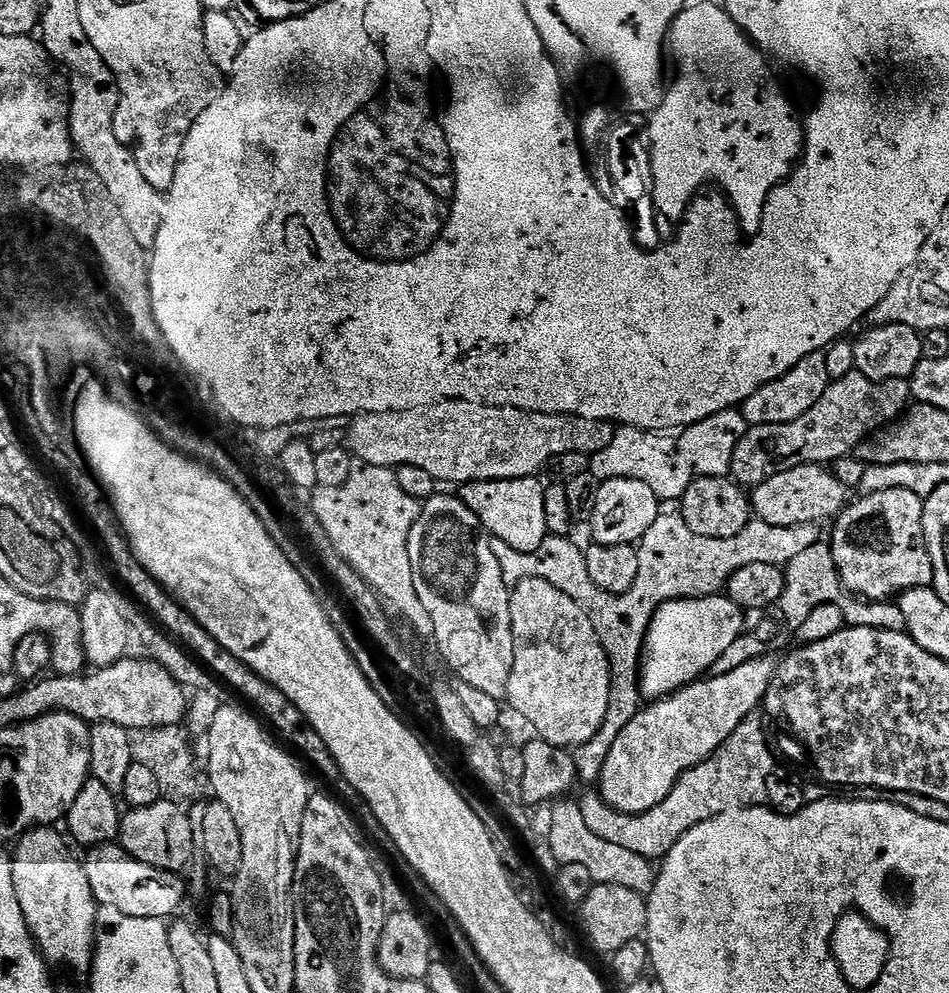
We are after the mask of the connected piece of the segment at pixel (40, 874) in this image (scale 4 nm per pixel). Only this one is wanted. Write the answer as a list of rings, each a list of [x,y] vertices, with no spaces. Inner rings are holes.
[[[37,826],[15,841],[16,853],[10,856],[12,881],[26,926],[45,961],[88,974],[92,971],[93,948],[96,947],[98,905],[83,863],[64,849],[65,837],[60,837],[56,830],[52,826]]]

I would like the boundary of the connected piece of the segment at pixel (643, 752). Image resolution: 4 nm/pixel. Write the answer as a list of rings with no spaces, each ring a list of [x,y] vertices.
[[[752,658],[740,663],[738,666],[730,669],[724,674],[718,676],[711,676],[702,678],[698,681],[693,681],[690,684],[685,685],[683,688],[680,688],[678,691],[673,692],[670,696],[661,697],[657,701],[653,701],[648,705],[645,705],[642,709],[638,711],[636,716],[628,722],[627,726],[624,726],[620,730],[619,734],[616,736],[614,743],[610,746],[610,751],[608,756],[603,764],[601,770],[601,776],[596,783],[596,788],[598,795],[602,797],[603,801],[606,802],[614,810],[618,810],[620,813],[630,813],[632,815],[640,815],[645,811],[648,811],[654,806],[658,805],[664,798],[670,794],[672,788],[675,786],[675,782],[685,773],[685,771],[690,770],[700,763],[703,763],[705,760],[710,757],[713,752],[715,752],[719,746],[722,745],[733,733],[739,731],[740,725],[744,718],[756,707],[758,708],[763,703],[763,698],[765,696],[766,690],[769,688],[769,682],[773,678],[773,674],[776,669],[775,661],[770,661],[766,658]]]

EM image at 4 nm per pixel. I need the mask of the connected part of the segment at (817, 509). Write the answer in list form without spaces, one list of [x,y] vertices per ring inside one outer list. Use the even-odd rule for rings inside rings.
[[[793,464],[765,475],[764,479],[751,489],[750,508],[755,519],[765,520],[767,524],[774,526],[816,526],[819,525],[819,520],[831,521],[840,515],[846,503],[844,494],[846,487],[827,467],[818,464]]]

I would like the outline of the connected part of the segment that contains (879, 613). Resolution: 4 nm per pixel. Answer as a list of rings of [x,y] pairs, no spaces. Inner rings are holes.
[[[824,549],[822,557],[819,560],[812,560],[812,554],[807,551],[798,554],[786,566],[786,572],[789,578],[784,586],[784,592],[778,601],[778,608],[781,608],[787,620],[796,628],[803,627],[806,618],[812,610],[824,602],[836,603],[844,613],[844,621],[849,627],[882,629],[887,632],[902,632],[906,630],[904,614],[897,603],[893,601],[871,601],[851,594],[844,598],[838,597],[842,593],[842,585],[836,569],[833,566],[831,549]],[[810,569],[811,578],[816,581],[816,586],[811,586],[808,576]]]

